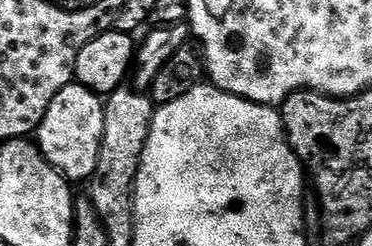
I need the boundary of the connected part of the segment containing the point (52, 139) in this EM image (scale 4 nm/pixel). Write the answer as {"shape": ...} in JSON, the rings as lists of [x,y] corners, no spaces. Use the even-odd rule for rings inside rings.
{"shape":[[[73,81],[66,85],[66,89],[62,89],[62,93],[58,93],[58,97],[54,97],[54,101],[50,101],[50,109],[46,109],[46,117],[42,117],[42,125],[36,131],[34,142],[44,160],[54,170],[73,184],[83,184],[91,180],[98,165],[98,153],[102,149],[102,133],[105,129],[104,99],[81,83]]]}

